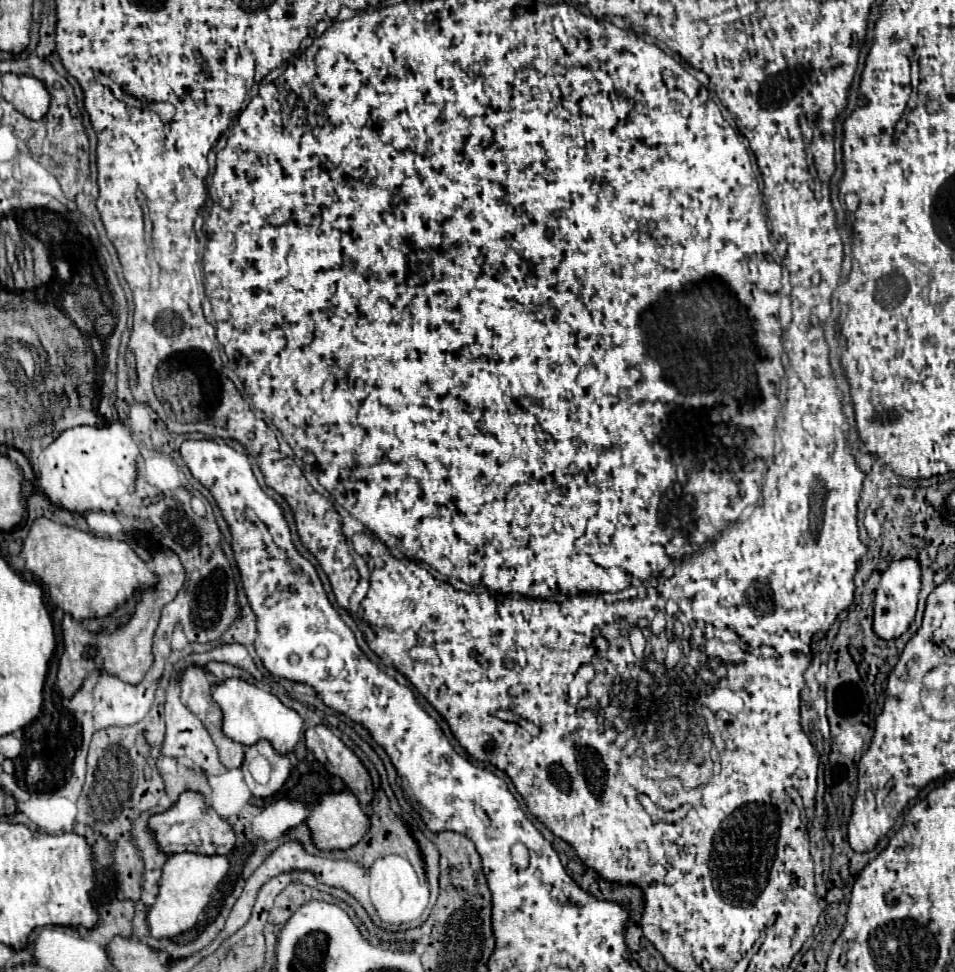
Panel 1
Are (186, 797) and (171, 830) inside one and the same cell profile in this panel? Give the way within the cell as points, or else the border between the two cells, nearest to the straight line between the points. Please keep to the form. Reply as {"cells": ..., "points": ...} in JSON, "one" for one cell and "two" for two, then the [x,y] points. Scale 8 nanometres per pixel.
{"cells":"one","points":[[187,825]]}

